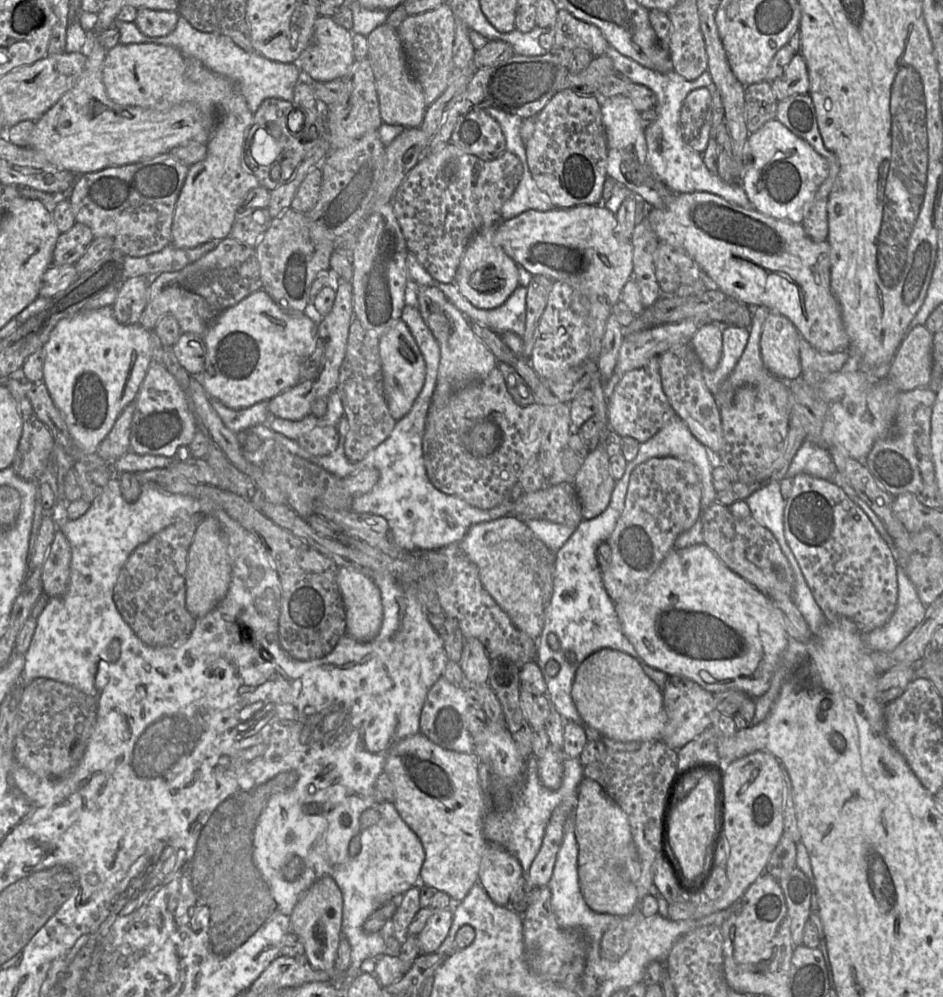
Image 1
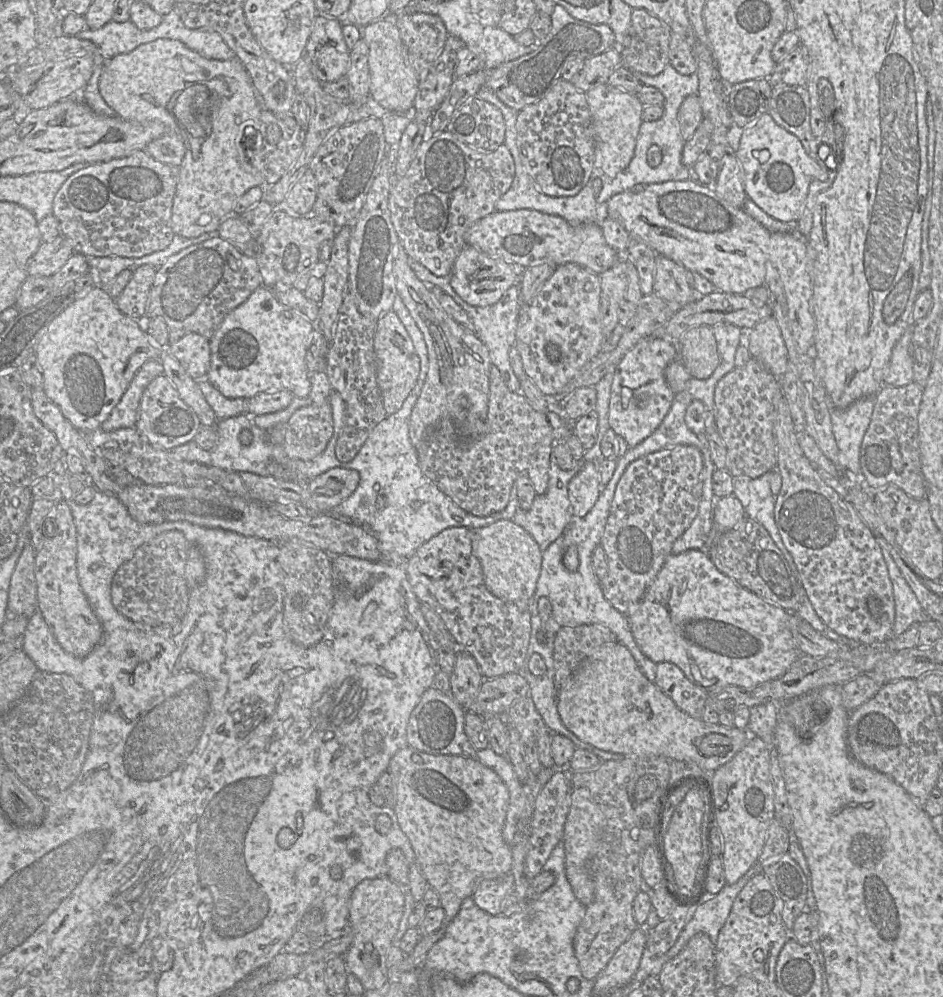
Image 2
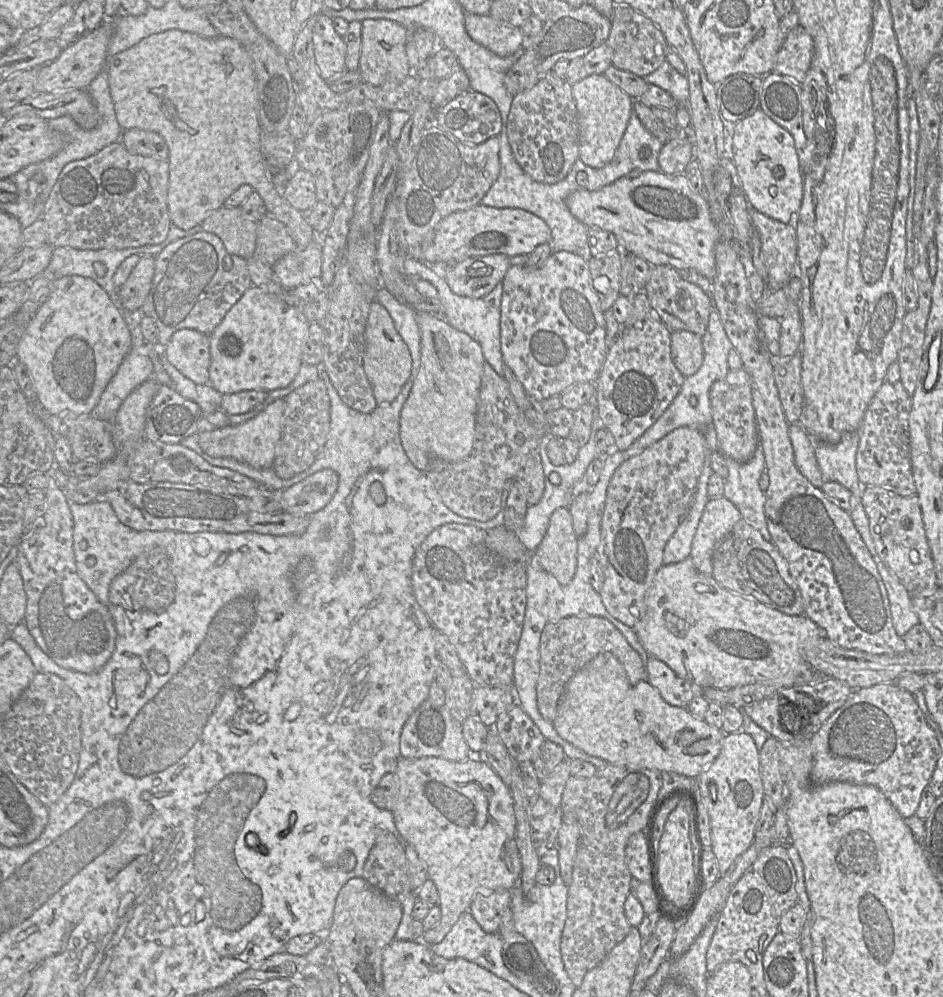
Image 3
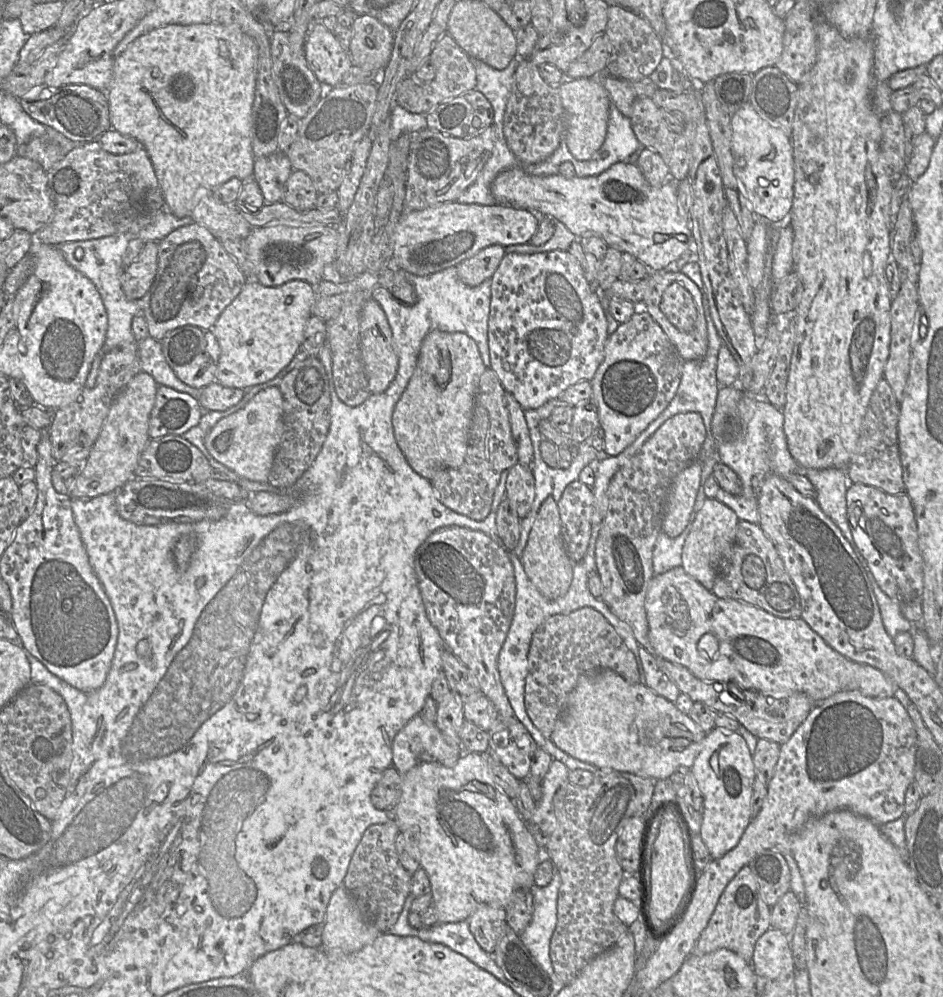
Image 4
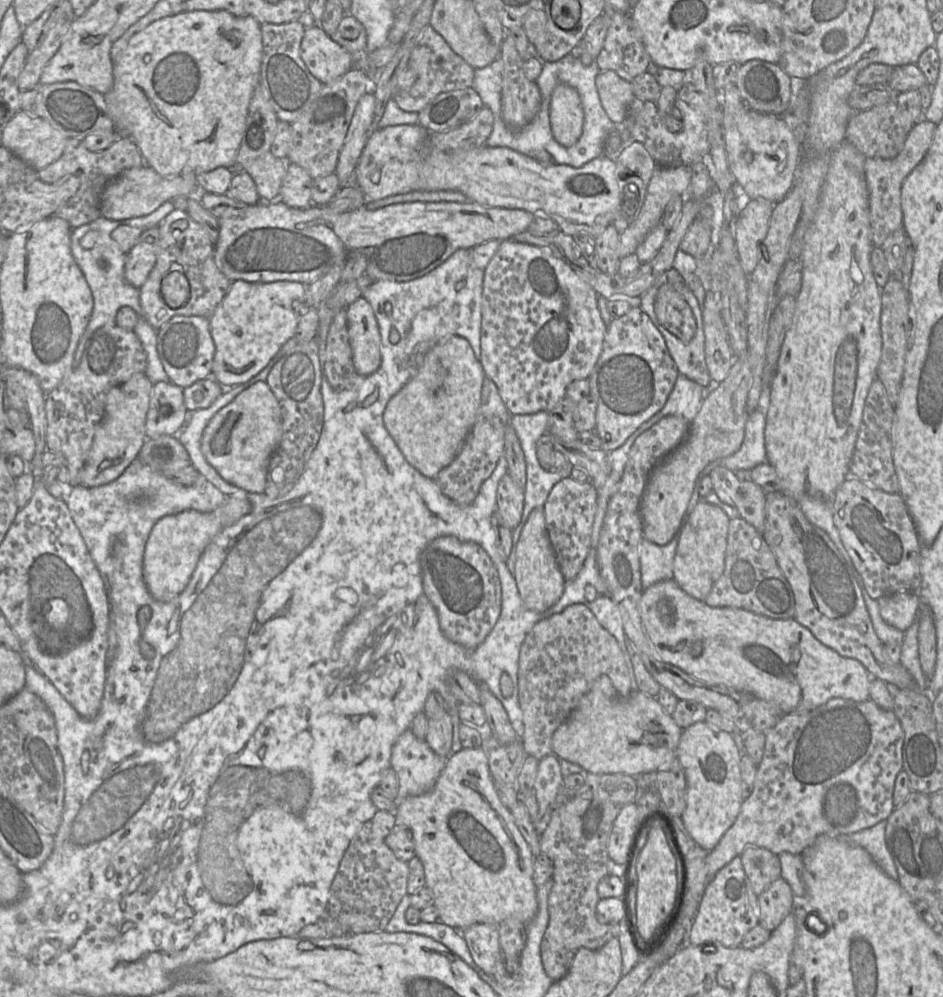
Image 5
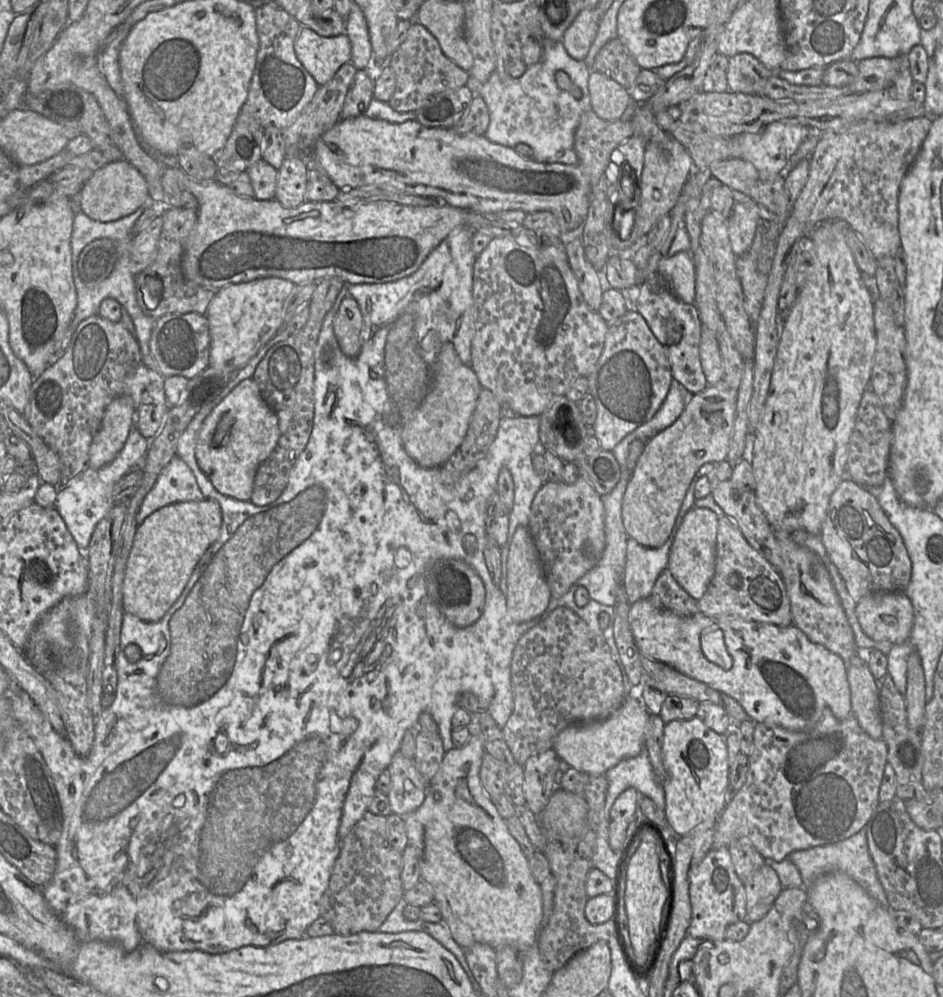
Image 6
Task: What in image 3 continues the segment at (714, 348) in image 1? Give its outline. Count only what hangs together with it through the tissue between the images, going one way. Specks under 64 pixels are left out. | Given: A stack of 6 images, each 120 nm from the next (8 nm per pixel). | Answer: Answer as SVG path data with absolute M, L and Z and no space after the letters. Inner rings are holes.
M677 330L671 335L671 355L675 366L685 377L695 374L704 358L702 336Z

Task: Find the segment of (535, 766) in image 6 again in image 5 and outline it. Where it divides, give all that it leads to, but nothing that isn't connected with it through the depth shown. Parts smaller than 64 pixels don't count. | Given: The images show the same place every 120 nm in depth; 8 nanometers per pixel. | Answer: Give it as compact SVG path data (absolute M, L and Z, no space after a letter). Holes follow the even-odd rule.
M554 753L539 760L533 787L539 805L537 816L534 818L534 825L539 836L550 822L552 804L563 786L563 779L560 760Z

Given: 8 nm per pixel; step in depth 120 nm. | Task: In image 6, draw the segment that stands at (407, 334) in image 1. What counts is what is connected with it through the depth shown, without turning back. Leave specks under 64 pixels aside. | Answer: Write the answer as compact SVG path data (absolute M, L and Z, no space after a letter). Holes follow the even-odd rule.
M351 296L345 297L333 320L333 330L342 352L356 358L362 347L360 332L363 317L359 305Z

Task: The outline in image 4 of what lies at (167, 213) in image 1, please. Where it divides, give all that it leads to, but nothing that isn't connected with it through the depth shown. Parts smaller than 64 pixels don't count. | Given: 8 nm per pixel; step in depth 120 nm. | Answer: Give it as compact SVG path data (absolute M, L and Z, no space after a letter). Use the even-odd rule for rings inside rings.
M98 140L83 143L67 153L47 171L47 183L54 213L49 223L33 236L54 246L118 233L136 235L152 222L155 213L148 213L148 201L160 193L152 161L143 147L128 154L113 154L104 150Z

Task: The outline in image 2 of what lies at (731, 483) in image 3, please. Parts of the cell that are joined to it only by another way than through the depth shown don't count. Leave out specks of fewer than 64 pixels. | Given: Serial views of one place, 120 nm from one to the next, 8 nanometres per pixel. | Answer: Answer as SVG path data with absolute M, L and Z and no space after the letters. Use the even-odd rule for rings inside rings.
M766 472L757 478L736 476L733 478L733 493L742 504L746 517L761 524L769 533L773 542L782 552L786 561L792 568L793 574L798 574L792 556L786 549L775 523L774 508L775 496L770 489L772 472Z

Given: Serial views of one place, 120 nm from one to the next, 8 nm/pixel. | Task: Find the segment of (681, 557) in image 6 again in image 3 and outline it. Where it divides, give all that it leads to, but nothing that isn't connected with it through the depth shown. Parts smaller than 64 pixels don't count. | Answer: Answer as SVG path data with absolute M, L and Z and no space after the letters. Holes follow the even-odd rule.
M723 496L710 498L691 544L690 559L698 572L712 575L716 545L741 519L741 513L728 499Z

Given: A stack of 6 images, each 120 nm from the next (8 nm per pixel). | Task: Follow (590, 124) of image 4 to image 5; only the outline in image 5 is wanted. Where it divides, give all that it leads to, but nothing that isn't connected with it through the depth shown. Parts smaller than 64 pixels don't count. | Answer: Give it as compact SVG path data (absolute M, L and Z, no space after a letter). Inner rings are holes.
M564 83L557 85L552 94L549 116L556 141L564 147L575 145L584 124L583 107L577 89Z

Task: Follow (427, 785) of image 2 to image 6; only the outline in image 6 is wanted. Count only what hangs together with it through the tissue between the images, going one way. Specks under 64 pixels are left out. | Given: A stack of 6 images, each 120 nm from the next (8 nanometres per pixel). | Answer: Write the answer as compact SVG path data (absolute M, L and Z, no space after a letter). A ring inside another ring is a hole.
M474 720L466 727L471 731L467 743L445 752L422 805L409 815L402 816L408 841L417 851L421 880L431 888L434 903L442 913L442 922L458 945L464 949L475 943L487 944L494 949L508 945L523 953L538 941L540 935L543 914L541 888L519 843L510 834L506 820L498 813L481 784L479 772L485 750L480 726Z

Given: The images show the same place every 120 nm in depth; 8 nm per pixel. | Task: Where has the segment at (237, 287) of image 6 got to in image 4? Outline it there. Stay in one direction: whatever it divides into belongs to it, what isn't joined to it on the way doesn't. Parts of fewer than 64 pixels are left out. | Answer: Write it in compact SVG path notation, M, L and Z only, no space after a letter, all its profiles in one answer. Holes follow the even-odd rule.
M248 279L211 328L220 347L215 381L243 389L266 383L282 373L300 351L314 298L315 287L303 280L264 286Z

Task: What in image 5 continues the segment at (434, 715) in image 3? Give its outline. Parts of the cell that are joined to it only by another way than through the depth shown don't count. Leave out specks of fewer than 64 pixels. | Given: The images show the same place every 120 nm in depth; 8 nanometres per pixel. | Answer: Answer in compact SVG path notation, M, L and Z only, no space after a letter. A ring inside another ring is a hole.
M411 729L404 731L394 743L389 766L395 770L399 780L399 798L418 796L430 791L436 784L446 765L446 758L438 756L426 743L418 739Z

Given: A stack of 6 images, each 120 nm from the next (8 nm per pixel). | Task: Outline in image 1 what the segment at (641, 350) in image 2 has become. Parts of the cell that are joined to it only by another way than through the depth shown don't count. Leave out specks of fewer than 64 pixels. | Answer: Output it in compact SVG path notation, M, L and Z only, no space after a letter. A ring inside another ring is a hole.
M653 357L643 367L630 370L619 377L607 402L608 424L619 436L631 436L643 443L663 426L672 408L665 394L659 368L659 357Z

